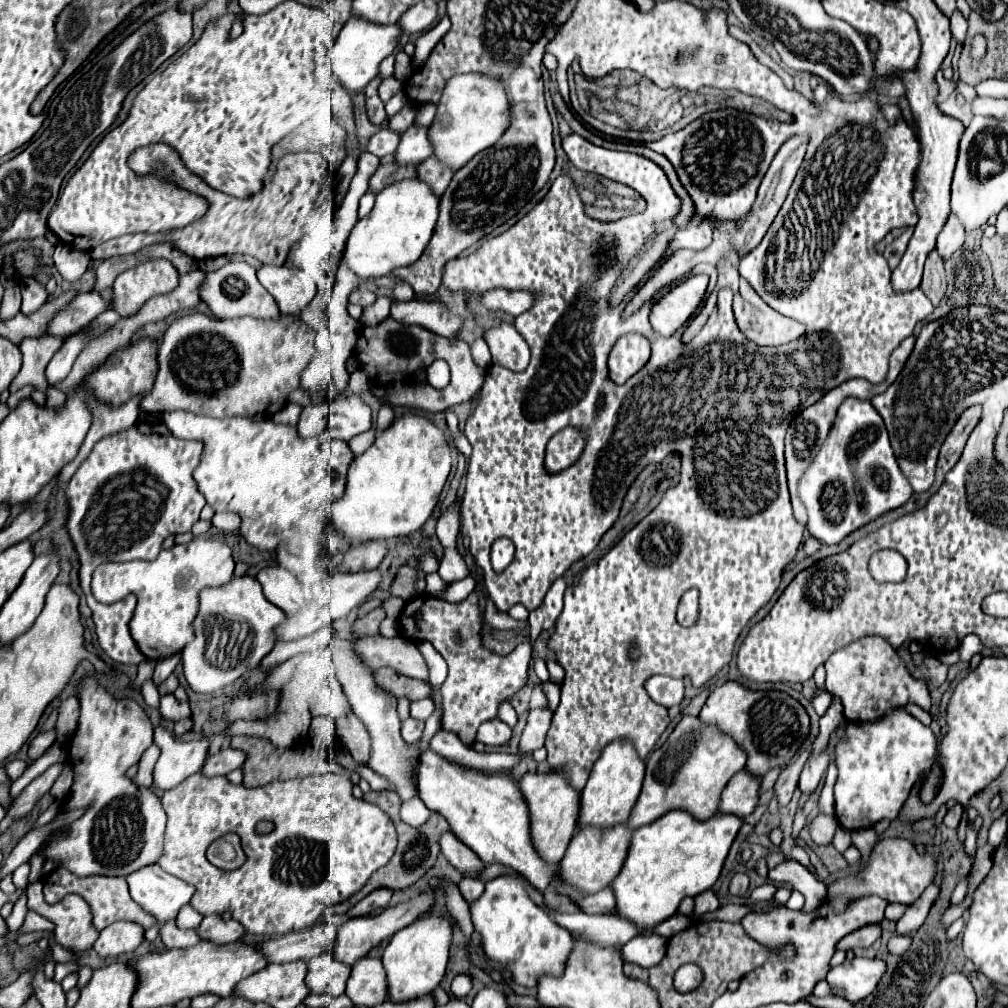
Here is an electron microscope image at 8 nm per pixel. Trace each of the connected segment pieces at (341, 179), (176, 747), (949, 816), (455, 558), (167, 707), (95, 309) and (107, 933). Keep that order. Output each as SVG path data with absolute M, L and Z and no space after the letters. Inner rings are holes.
M152 143L146 147L138 147L130 157L128 165L136 173L150 173L158 169L160 165L166 165L166 169L174 175L176 181L180 181L180 187L190 189L198 195L202 195L208 203L210 209L208 213L194 221L188 227L160 233L160 235L150 235L150 233L132 233L132 235L122 235L118 239L104 241L96 249L90 251L92 259L108 259L114 255L128 255L136 253L144 247L156 245L156 243L172 243L180 251L184 251L188 257L194 257L198 261L208 259L208 257L218 257L224 253L244 253L260 259L262 263L272 263L276 267L290 267L290 269L302 269L314 283L321 280L335 280L331 277L332 264L330 261L332 253L331 231L333 231L334 218L334 195L336 184L338 184L338 194L345 195L350 182L357 170L357 161L351 156L347 156L334 176L332 187L326 188L329 175L326 175L322 189L316 193L310 193L310 183L308 177L310 173L296 173L296 157L292 165L292 154L282 157L282 161L276 165L274 177L262 187L262 191L256 197L248 199L236 199L226 193L220 193L212 189L202 177L194 175L190 169L182 167L182 161L178 153L166 145L166 143Z
M156 725L154 730L154 743L162 751L154 767L154 787L166 791L202 769L208 757L210 737L176 743L173 733L161 725Z
M956 803L944 817L944 825L948 825L950 829L958 829L960 825L960 819L962 819L962 813L964 813L964 807L960 803Z
M442 543L442 547L444 547L446 551L444 551L444 557L442 557L442 561L440 561L440 569L438 569L440 577L442 577L446 583L452 583L452 581L458 581L458 579L466 577L466 575L468 575L468 567L466 567L462 555L460 555L460 553L454 549L454 545L450 545L450 543Z
M172 693L162 695L162 699L160 699L160 717L162 719L172 719L172 721L178 721L182 717L190 717L188 703L178 703Z
M80 293L48 321L46 331L50 337L72 335L106 309L110 309L110 303L104 301L98 293Z
M114 921L112 925L100 931L100 937L94 943L94 951L100 957L118 957L138 949L144 941L144 927L132 921Z

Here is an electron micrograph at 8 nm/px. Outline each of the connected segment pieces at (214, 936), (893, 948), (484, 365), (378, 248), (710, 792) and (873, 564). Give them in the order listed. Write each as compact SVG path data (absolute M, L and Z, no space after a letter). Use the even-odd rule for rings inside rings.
M212 914L204 917L198 927L198 933L202 939L210 939L212 943L234 943L240 941L246 935L246 929L242 923L230 919L224 921L218 914Z
M896 935L896 937L892 937L892 939L890 939L890 953L900 955L900 953L904 953L904 951L910 947L910 943L912 943L912 939L910 939L910 937Z
M476 339L472 343L472 357L474 357L474 363L484 371L492 365L492 355L490 355L490 349L484 339Z
M408 179L386 187L376 195L374 209L358 219L342 251L342 261L362 281L384 277L398 267L406 267L418 261L428 245L438 219L438 197L420 179Z
M686 715L676 729L670 733L666 743L652 751L646 759L646 779L642 793L628 817L628 829L648 825L668 811L688 811L694 819L710 819L718 809L720 791L732 775L742 771L746 765L744 751L716 725L706 725L698 717Z
M880 549L870 559L870 573L876 581L902 581L906 575L906 561L894 549Z

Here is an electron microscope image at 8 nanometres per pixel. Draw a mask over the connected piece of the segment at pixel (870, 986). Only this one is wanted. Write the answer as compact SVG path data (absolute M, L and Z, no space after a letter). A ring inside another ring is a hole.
M854 957L836 965L828 973L828 983L834 987L836 995L842 995L850 1001L860 1001L870 995L878 981L886 975L886 961L878 957Z

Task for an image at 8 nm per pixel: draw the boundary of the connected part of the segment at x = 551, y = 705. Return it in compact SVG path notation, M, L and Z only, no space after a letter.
M552 682L542 683L543 692L548 700L548 708L555 711L560 702L560 687Z

